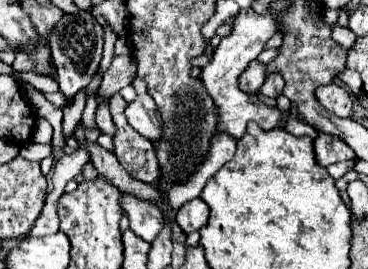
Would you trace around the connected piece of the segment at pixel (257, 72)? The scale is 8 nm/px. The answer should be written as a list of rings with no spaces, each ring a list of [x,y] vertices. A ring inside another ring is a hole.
[[[252,60],[248,64],[248,68],[238,78],[240,90],[246,92],[246,94],[256,94],[260,90],[260,86],[262,86],[264,78],[266,78],[266,66],[260,60]]]

